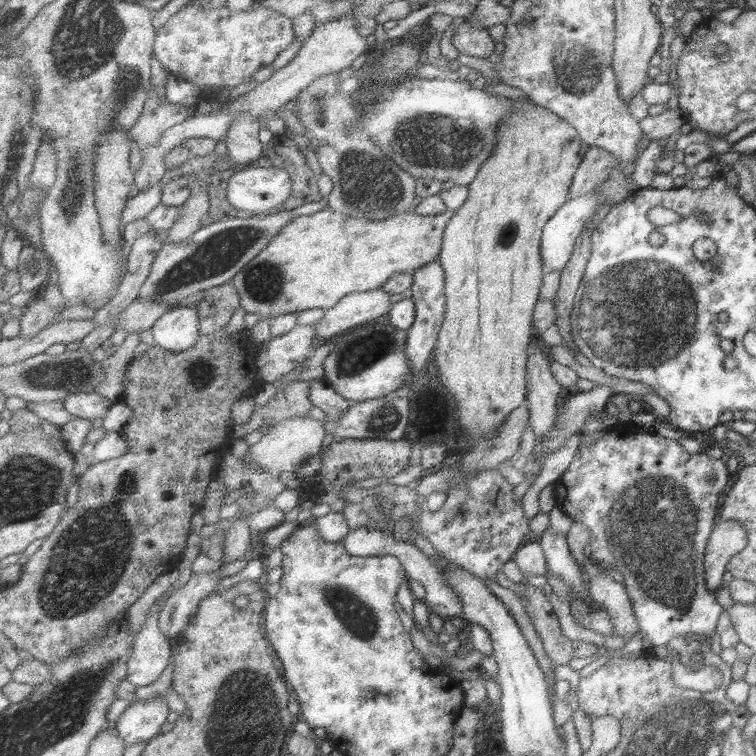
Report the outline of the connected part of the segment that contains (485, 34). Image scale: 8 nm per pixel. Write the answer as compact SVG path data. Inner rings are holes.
M468 20L459 21L454 26L452 41L463 56L487 59L495 52L497 44L487 28L475 26Z

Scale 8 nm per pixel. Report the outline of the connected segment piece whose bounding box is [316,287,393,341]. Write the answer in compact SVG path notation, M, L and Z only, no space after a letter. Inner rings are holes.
M383 287L369 292L352 292L343 302L330 308L325 317L317 322L317 338L334 340L347 330L382 321L393 307L391 294Z

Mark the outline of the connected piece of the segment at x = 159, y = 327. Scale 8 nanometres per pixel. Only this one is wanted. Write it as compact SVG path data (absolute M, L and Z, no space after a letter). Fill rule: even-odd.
M181 304L165 312L151 329L155 344L169 351L185 351L201 340L201 317L193 306Z

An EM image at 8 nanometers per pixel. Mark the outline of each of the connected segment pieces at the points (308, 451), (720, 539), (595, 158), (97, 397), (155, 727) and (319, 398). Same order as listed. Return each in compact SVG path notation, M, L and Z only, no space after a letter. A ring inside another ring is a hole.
M295 415L295 417L285 419L280 425L275 425L269 429L268 433L257 444L252 445L243 462L254 460L264 472L273 475L279 475L281 472L295 473L298 468L305 466L309 460L318 457L324 448L323 442L325 442L325 436L327 436L327 429L323 425L323 420L313 420L308 415Z
M720 521L710 533L704 556L703 577L705 587L715 594L721 588L721 575L733 554L747 545L746 531L737 521Z
M589 147L586 156L579 163L578 170L575 171L573 182L571 183L571 197L593 191L597 184L607 180L609 168L621 164L619 159L615 159L611 153L599 147Z
M97 392L71 394L71 396L67 396L63 400L63 403L65 403L65 409L71 412L73 416L89 418L89 420L105 418L107 412L109 412L109 408L111 408L111 401Z
M166 694L140 702L131 702L129 708L114 724L114 729L125 740L126 747L154 739L171 714Z
M309 380L311 383L311 390L309 390L309 397L314 406L319 407L326 413L326 417L331 420L339 420L343 418L343 412L347 412L351 405L355 404L355 401L347 400L347 398L341 396L331 384L322 380Z

